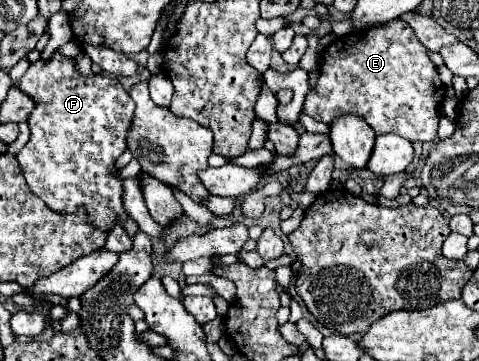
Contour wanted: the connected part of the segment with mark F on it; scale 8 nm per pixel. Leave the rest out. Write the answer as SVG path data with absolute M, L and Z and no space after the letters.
M56 51L50 61L38 59L36 63L32 63L24 73L24 77L16 83L16 87L28 93L30 97L34 97L38 103L28 119L30 133L32 133L30 141L16 155L24 169L24 177L32 193L38 195L50 209L60 213L74 213L80 205L84 205L90 221L98 229L110 231L116 219L120 219L124 229L130 235L136 235L138 227L124 213L122 207L122 179L114 171L114 161L126 149L126 133L130 129L132 111L134 111L134 101L130 99L122 83L110 75L82 77L74 67L74 59L68 59Z

